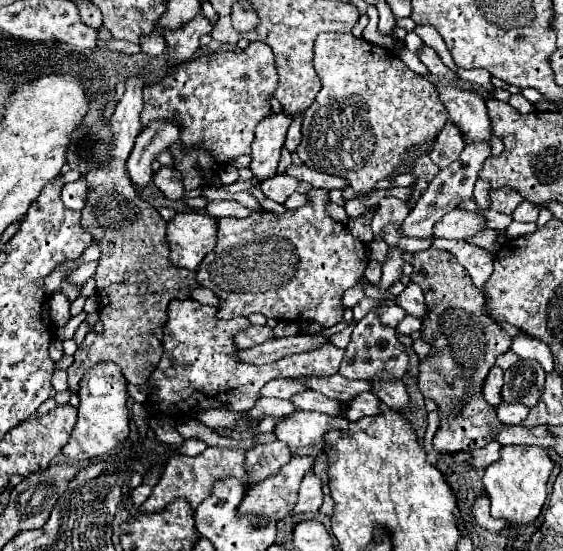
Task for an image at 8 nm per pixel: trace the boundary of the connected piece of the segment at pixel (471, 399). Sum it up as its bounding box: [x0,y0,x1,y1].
[411,250,511,452]

